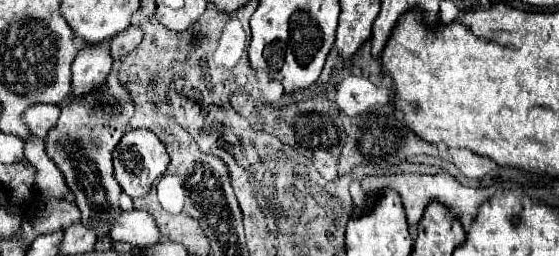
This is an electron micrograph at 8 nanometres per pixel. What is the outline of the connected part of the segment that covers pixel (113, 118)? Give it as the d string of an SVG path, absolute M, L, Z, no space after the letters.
M129 25L123 33L115 35L115 55L113 55L113 71L107 79L107 83L101 89L95 89L93 93L75 99L69 97L67 103L63 103L63 113L57 121L57 125L47 135L45 151L55 161L55 165L61 169L67 187L75 195L75 203L81 211L81 221L91 225L97 231L97 237L109 237L109 227L119 217L119 195L121 187L113 177L113 163L111 153L123 133L129 129L129 119L133 117L133 103L129 93L123 89L123 85L117 79L117 67L119 59L133 51L143 39L143 29L139 25Z

